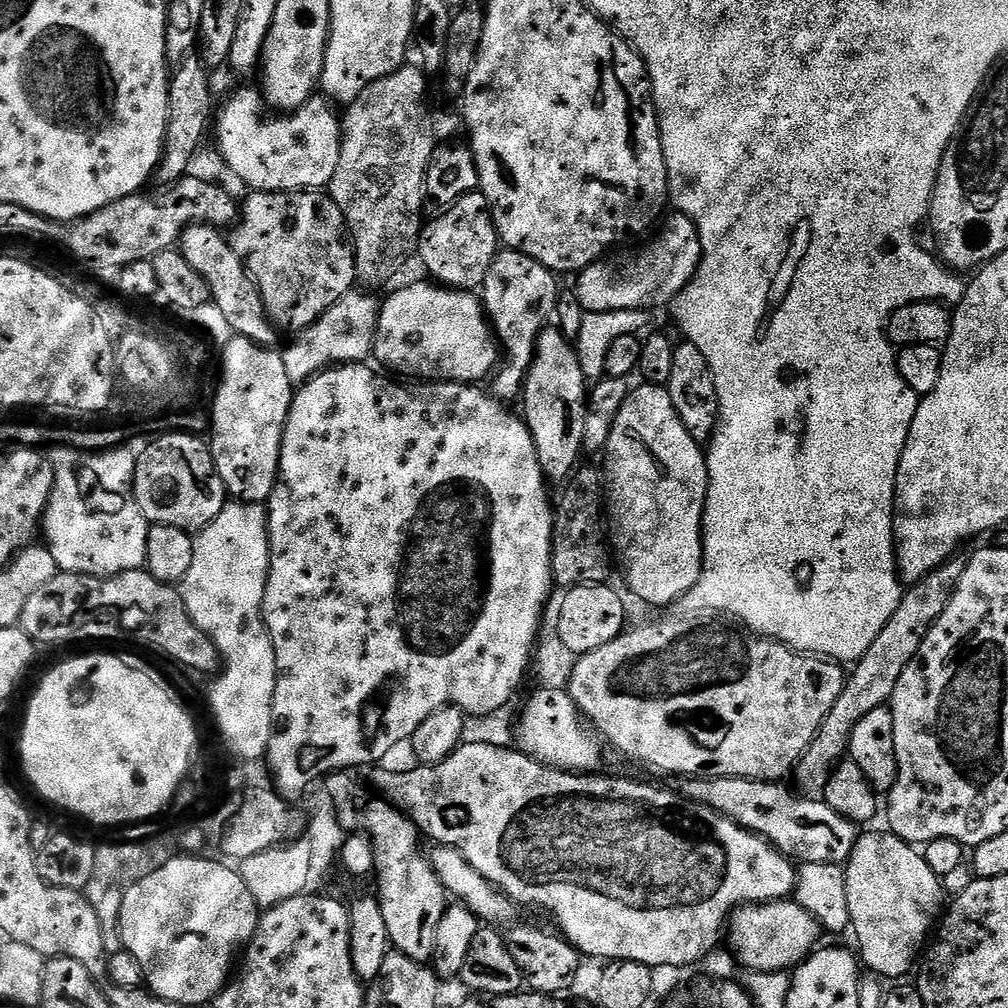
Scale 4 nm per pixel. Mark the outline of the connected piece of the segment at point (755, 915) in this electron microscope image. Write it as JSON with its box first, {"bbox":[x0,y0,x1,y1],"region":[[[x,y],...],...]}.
{"bbox":[726,899,822,972],"region":[[[795,899],[772,900],[769,904],[746,904],[730,917],[726,928],[726,944],[745,965],[754,972],[782,972],[795,969],[808,959],[821,943],[822,925]]]}

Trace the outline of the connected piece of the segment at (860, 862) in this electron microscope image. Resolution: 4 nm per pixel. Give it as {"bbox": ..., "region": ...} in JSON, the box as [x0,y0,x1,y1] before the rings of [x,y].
{"bbox":[846,832,942,982],"region":[[[884,832],[857,839],[846,865],[846,897],[851,923],[864,947],[858,952],[863,967],[877,977],[889,976],[896,982],[907,977],[904,975],[911,970],[912,963],[914,968],[937,927],[942,880],[926,866],[923,855],[913,845]]]}

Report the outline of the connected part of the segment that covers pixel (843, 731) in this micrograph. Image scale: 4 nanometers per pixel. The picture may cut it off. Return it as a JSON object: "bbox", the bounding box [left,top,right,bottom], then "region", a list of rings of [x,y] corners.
{"bbox":[794,554,965,793],"region":[[[957,554],[901,595],[898,610],[894,610],[894,618],[890,618],[890,622],[882,626],[882,634],[874,638],[870,650],[866,650],[866,654],[855,661],[853,668],[856,669],[847,677],[842,694],[838,694],[838,702],[834,702],[834,707],[830,709],[830,714],[826,714],[814,742],[810,742],[810,746],[796,763],[794,777],[800,783],[801,793],[823,793],[833,768],[848,756],[850,734],[854,734],[854,726],[858,726],[858,722],[862,722],[862,718],[866,718],[870,710],[883,708],[891,701],[894,686],[898,686],[898,678],[902,678],[902,670],[910,666],[933,622],[942,614],[942,610],[946,610],[958,586],[958,578],[962,578],[965,563],[965,557]]]}

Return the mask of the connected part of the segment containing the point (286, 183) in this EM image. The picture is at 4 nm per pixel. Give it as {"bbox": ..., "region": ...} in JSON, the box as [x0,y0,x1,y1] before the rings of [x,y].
{"bbox":[214,88,342,192],"region":[[[252,88],[238,89],[221,108],[219,105],[218,115],[214,120],[214,136],[216,132],[216,144],[220,147],[220,156],[224,159],[225,166],[252,192],[311,192],[327,189],[334,178],[334,170],[338,170],[338,158],[342,150],[342,120],[338,112],[336,116],[335,110],[337,111],[337,109],[323,95],[316,94],[294,112],[273,115],[273,120],[264,120],[264,110],[266,111],[266,101],[263,95],[257,89],[255,92]]]}

